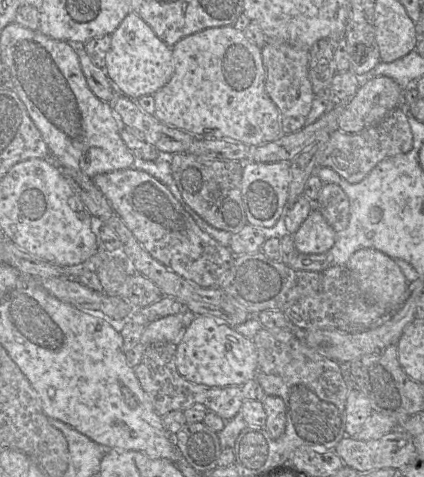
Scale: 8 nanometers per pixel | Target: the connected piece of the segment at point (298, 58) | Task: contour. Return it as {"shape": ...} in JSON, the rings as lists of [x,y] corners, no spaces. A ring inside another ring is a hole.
{"shape":[[[268,41],[261,48],[261,56],[266,70],[266,92],[279,109],[282,132],[297,132],[306,126],[306,119],[315,98],[309,80],[309,50],[284,42]]]}

